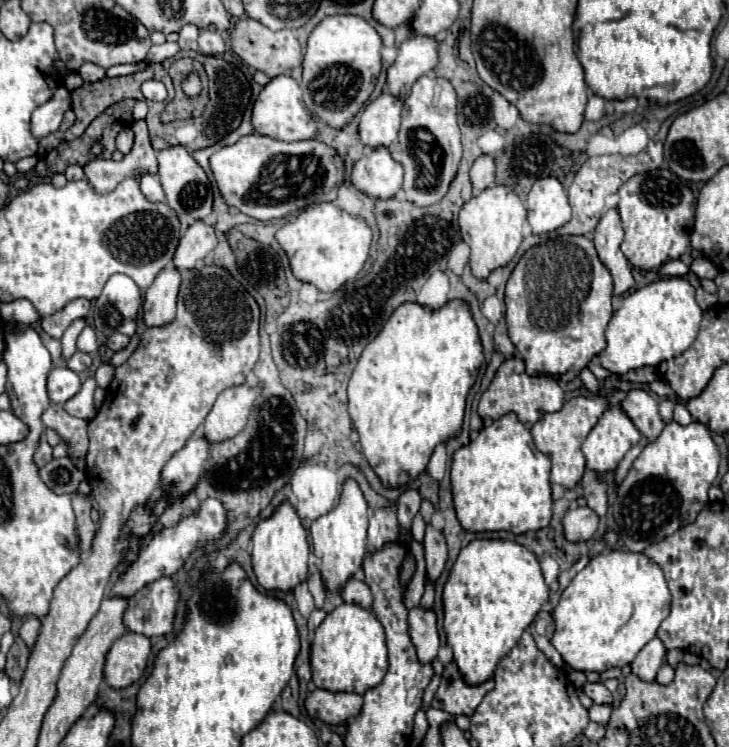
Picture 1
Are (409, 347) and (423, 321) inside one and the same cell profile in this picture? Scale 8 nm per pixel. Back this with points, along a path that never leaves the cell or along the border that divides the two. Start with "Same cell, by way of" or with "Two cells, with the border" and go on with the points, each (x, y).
Same cell, by way of (422, 342)

